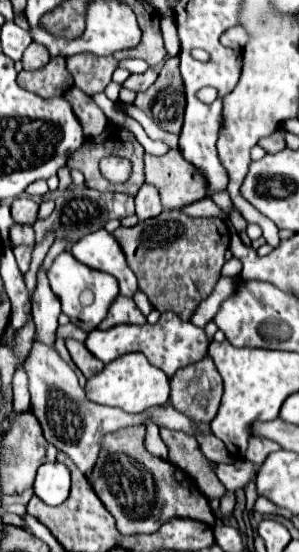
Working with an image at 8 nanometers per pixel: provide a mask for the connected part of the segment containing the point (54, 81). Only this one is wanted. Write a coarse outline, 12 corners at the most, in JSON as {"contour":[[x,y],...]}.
{"contour":[[64,57],[40,71],[20,71],[18,85],[52,99],[70,89]]}

